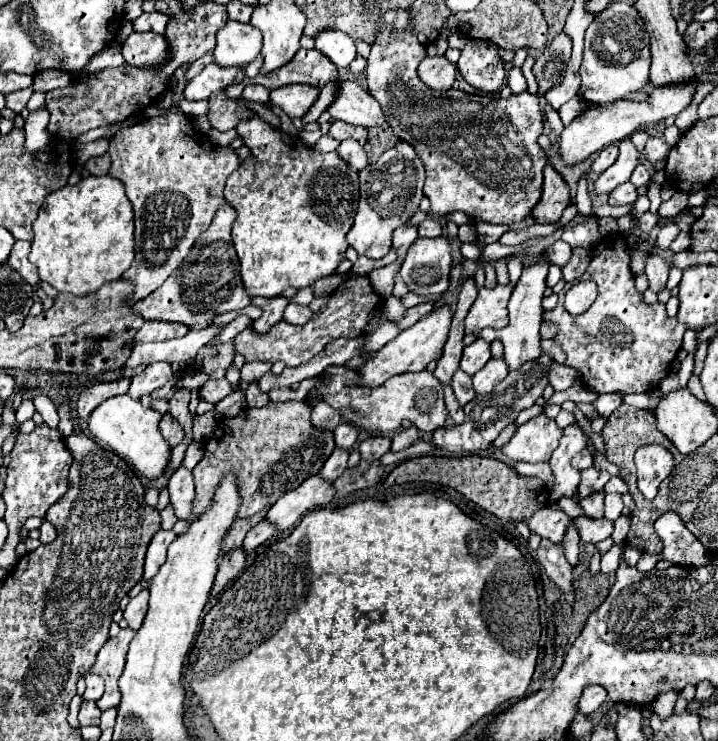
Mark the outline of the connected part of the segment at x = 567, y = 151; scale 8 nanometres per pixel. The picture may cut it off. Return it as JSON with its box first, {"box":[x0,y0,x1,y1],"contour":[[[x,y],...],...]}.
{"box":[558,83,696,167],"contour":[[[696,83],[688,85],[670,85],[670,87],[656,87],[648,101],[616,101],[606,103],[598,107],[588,107],[584,113],[580,113],[570,125],[564,127],[564,131],[558,137],[558,155],[564,159],[568,167],[574,167],[582,161],[586,161],[592,153],[600,151],[606,145],[618,143],[624,137],[630,137],[640,125],[652,125],[668,117],[676,117],[680,111],[684,111],[696,91]]]}

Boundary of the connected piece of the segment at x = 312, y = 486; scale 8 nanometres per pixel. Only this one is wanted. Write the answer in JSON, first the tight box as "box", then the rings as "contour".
{"box":[266,475,336,531],"contour":[[[318,475],[308,477],[298,489],[280,497],[278,503],[274,503],[274,507],[266,515],[266,519],[274,521],[278,525],[278,531],[286,531],[292,525],[296,525],[308,511],[328,505],[334,493],[336,491],[330,485],[330,481]]]}

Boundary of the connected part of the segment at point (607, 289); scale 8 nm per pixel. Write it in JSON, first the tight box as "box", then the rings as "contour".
{"box":[544,233,686,395],"contour":[[[622,233],[618,237],[604,237],[592,249],[592,261],[582,279],[592,279],[598,285],[598,297],[586,313],[574,317],[564,309],[562,303],[571,283],[566,283],[558,293],[556,309],[544,311],[544,319],[560,327],[554,341],[568,355],[566,365],[578,369],[584,385],[600,395],[652,393],[660,379],[668,375],[668,367],[682,345],[686,325],[676,317],[668,317],[664,303],[644,303],[644,295],[634,287],[628,245]]]}

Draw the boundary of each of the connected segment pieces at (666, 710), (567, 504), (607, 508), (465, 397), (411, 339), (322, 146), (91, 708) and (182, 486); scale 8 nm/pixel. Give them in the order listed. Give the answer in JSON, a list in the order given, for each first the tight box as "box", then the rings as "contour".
[{"box":[654,691,676,717],"contour":[[[676,691],[660,693],[660,697],[654,699],[654,713],[658,713],[660,717],[668,717],[674,711],[674,701],[676,701]]]},{"box":[557,497,587,519],"contour":[[[563,497],[557,504],[572,519],[581,515],[587,516],[583,509],[578,506],[576,499]]]},{"box":[604,493,622,521],"contour":[[[608,493],[604,501],[604,519],[616,521],[622,515],[622,495]]]},{"box":[450,369,474,405],"contour":[[[458,369],[454,375],[452,375],[452,383],[450,383],[456,399],[460,401],[460,405],[466,405],[468,401],[474,399],[474,389],[472,389],[472,377],[468,373],[464,373],[462,369]]]},{"box":[356,305,452,387],"contour":[[[444,305],[444,307],[434,309],[430,315],[426,315],[422,321],[412,325],[410,329],[402,331],[396,339],[386,343],[374,357],[370,357],[364,365],[360,365],[356,369],[358,375],[360,375],[358,385],[378,387],[394,375],[402,375],[402,373],[410,373],[410,371],[424,371],[426,365],[432,359],[436,359],[436,355],[444,349],[448,329],[450,329],[450,319],[452,319],[452,311],[450,311],[448,305]]]},{"box":[314,135,338,153],"contour":[[[322,135],[320,137],[320,141],[314,145],[314,149],[318,149],[318,151],[322,151],[322,153],[328,153],[328,151],[336,151],[338,149],[338,141],[336,139],[332,139],[330,135]]]},{"box":[78,701,100,725],"contour":[[[82,701],[80,705],[80,713],[78,713],[78,721],[80,725],[100,725],[100,709],[96,707],[96,701]]]},{"box":[168,467,194,521],"contour":[[[180,467],[174,471],[168,483],[170,491],[170,503],[174,507],[174,513],[178,519],[188,521],[192,515],[192,501],[194,501],[194,479],[192,471]]]}]

